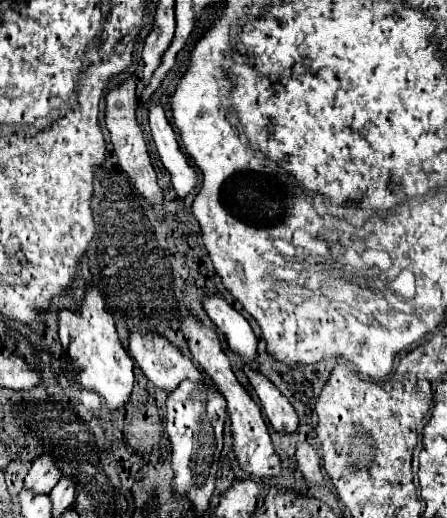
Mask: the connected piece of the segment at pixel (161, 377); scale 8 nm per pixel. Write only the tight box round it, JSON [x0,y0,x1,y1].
[128,331,204,391]

